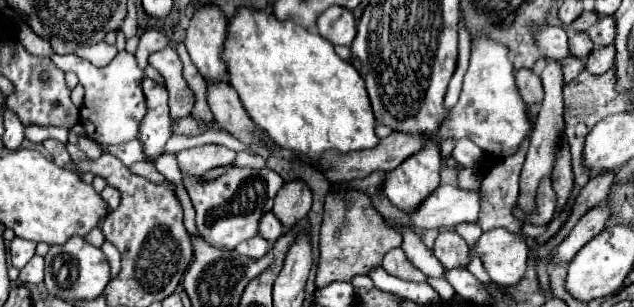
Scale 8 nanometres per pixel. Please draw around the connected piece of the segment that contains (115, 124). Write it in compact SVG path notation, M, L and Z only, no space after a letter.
M118 52L116 58L104 66L92 66L88 60L78 58L76 54L68 54L68 56L52 56L54 64L60 66L60 70L64 72L76 72L80 78L80 84L86 90L84 102L80 106L80 124L84 128L84 134L102 144L102 146L112 146L112 144L124 144L136 138L140 120L146 114L146 102L144 102L144 94L142 94L142 76L144 72L138 68L136 58L132 54Z

